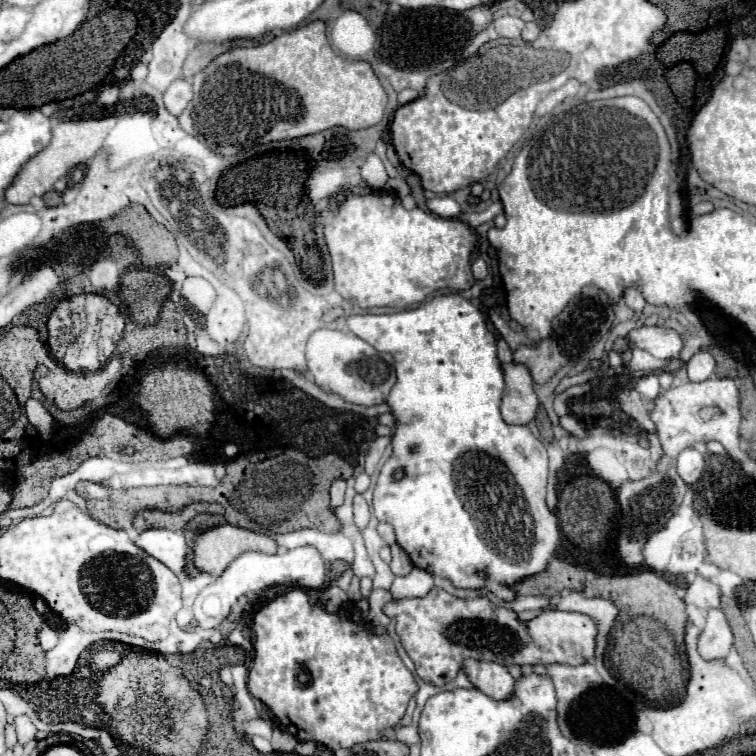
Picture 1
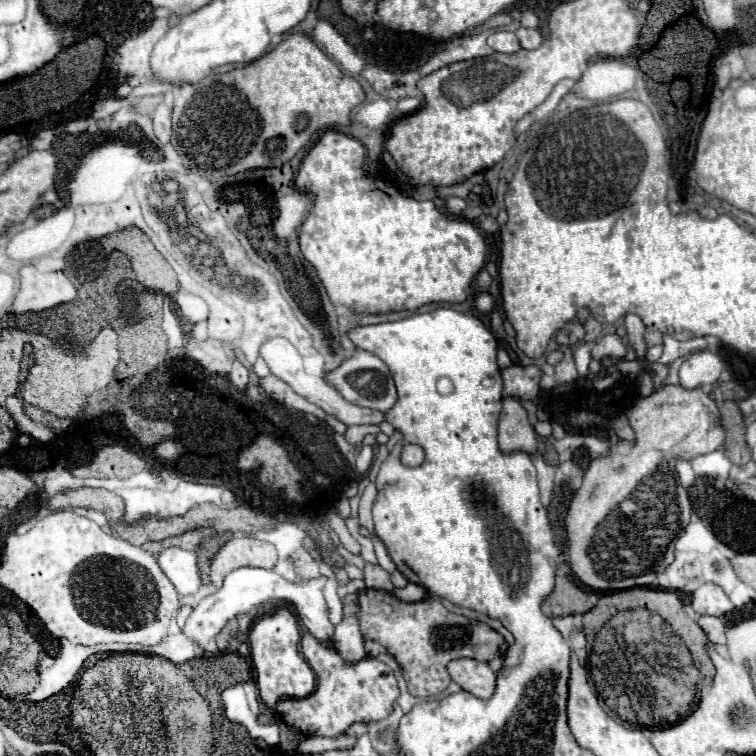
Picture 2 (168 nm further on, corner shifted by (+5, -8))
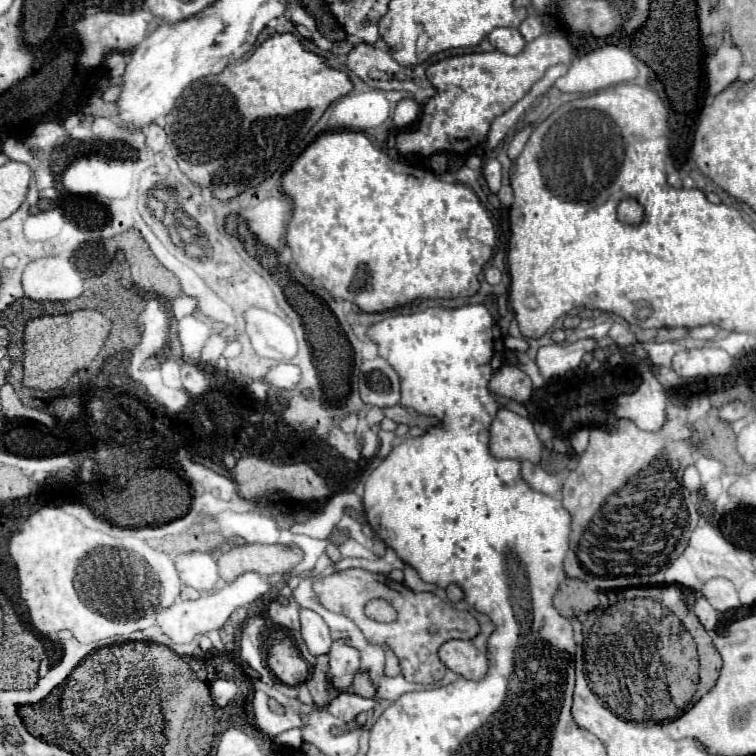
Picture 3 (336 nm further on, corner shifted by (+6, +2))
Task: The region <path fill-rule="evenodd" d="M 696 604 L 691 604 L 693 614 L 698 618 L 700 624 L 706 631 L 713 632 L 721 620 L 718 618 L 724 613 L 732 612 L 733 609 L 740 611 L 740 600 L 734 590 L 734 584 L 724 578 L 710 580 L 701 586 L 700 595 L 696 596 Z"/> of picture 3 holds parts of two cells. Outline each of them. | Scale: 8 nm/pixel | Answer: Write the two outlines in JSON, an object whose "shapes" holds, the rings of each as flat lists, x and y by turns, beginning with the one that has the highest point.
{"shapes":[[[719,577,704,583,701,586,700,595,704,595,714,610,721,615,732,612,736,608,740,611,740,606,742,606,734,590,734,584,724,578]],[[698,595,696,598,698,598,696,604,694,606,691,604,693,614,695,614,706,631,712,633,713,629,718,627,721,622,720,620,719,623,716,623,718,622,718,618,721,618,721,614,714,610,714,607,710,605,710,602,708,602,708,599,704,595]]]}

